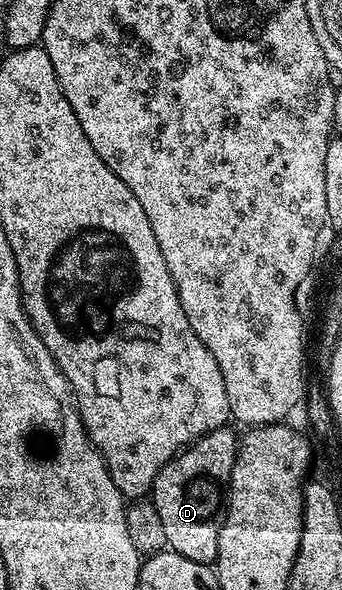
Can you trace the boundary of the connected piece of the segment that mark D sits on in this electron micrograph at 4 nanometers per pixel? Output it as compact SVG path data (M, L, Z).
M227 425L219 426L209 434L203 434L191 446L185 446L179 454L175 454L158 472L150 491L152 507L162 519L162 529L166 532L167 549L186 556L186 560L194 560L203 566L212 566L218 556L218 536L222 521L222 499L232 475L232 465L238 449L238 434L228 430Z

